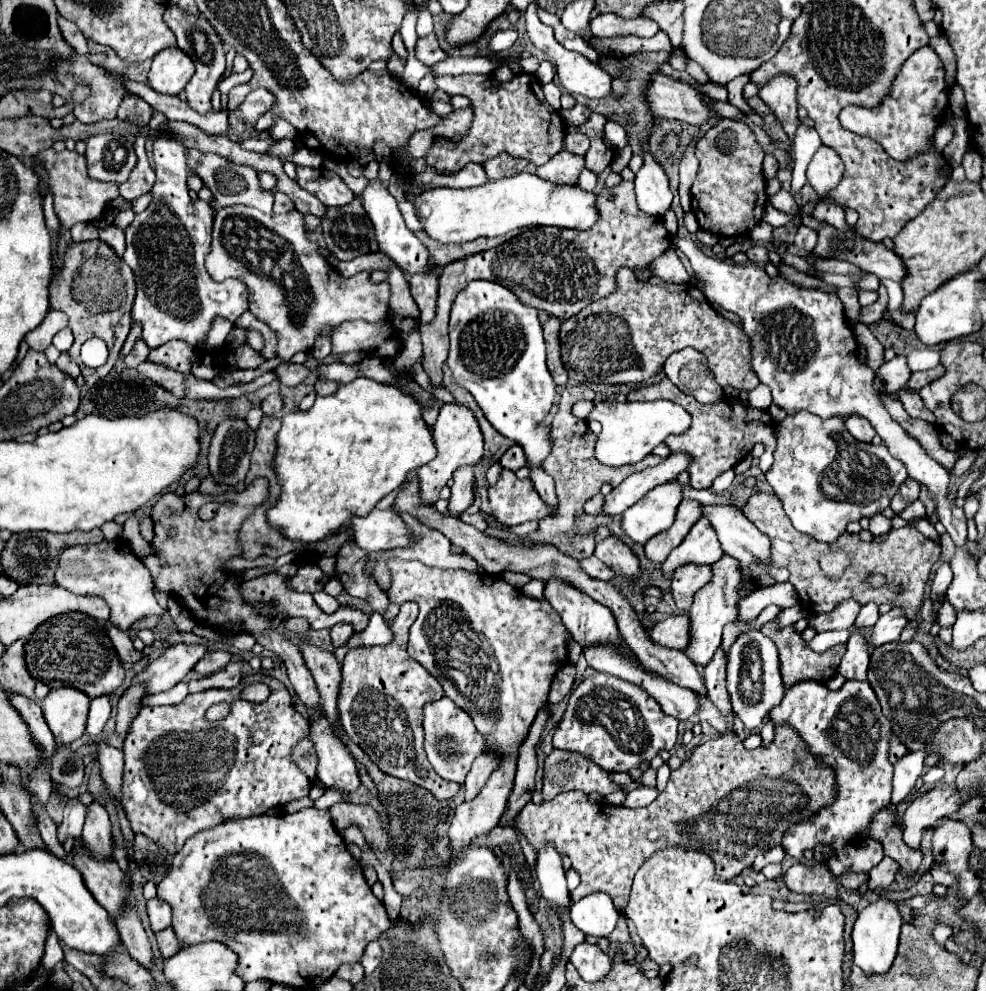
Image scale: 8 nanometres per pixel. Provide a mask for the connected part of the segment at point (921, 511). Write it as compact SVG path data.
M916 500L916 502L912 502L902 514L900 514L900 518L904 518L904 520L916 520L916 518L926 518L926 508L924 508L924 504L920 502L920 500Z

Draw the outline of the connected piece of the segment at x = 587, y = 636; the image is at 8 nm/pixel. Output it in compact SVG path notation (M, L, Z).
M550 580L550 582L546 582L546 600L554 606L554 610L560 614L566 630L572 634L572 638L582 648L586 648L588 644L616 644L616 646L626 646L624 638L620 636L620 632L616 628L614 614L606 606L600 606L600 602L596 602L590 596L582 594L580 590L572 588L570 584L566 584L562 580Z

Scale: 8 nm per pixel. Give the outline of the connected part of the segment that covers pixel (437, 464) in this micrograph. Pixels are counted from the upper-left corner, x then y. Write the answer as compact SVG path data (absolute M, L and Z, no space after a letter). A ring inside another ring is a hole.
M460 402L444 404L440 408L440 416L438 416L436 424L432 426L432 438L438 448L438 456L432 462L428 462L416 470L418 478L420 478L420 490L422 490L420 498L426 504L434 504L438 500L440 490L448 484L448 480L452 478L456 468L460 468L464 464L476 464L484 454L484 436L478 426L478 420L474 416L474 412L468 406L462 406Z

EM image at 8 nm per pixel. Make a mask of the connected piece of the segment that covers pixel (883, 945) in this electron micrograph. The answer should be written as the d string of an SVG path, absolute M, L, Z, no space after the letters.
M880 896L876 902L868 904L860 914L852 930L852 942L854 942L854 964L860 966L866 974L884 974L890 970L896 950L898 950L898 938L900 928L904 920L898 910L898 904L886 896Z

